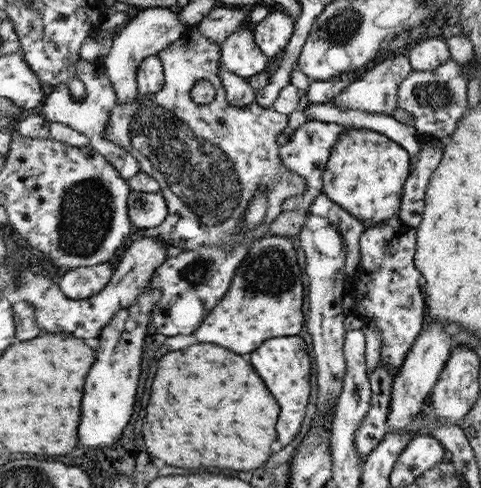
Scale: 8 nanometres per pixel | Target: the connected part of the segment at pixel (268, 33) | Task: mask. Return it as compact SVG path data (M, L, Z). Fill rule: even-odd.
M271 9L260 23L253 25L256 44L268 56L282 54L295 32L295 21L284 10Z

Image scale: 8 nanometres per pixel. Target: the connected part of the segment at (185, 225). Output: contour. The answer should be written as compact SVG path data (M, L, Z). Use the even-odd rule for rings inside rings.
M187 25L187 30L180 35L180 38L176 39L174 43L170 43L157 55L163 63L163 74L166 77L162 89L148 95L148 97L142 97L142 95L138 94L135 104L117 103L114 105L114 108L110 111L108 125L106 125L105 130L103 131L104 139L116 144L116 146L126 148L126 150L128 150L128 154L136 158L141 170L158 181L158 184L160 185L160 194L162 194L164 200L167 201L168 216L164 219L164 222L158 227L143 230L140 232L140 236L158 237L158 239L162 239L170 243L173 248L178 248L179 251L192 250L204 245L222 245L222 247L228 248L228 251L230 251L230 247L235 248L243 241L244 243L248 242L248 244L251 244L256 239L266 236L269 234L270 225L283 214L285 209L284 202L289 198L294 198L294 196L302 196L302 194L306 192L306 188L308 188L308 184L306 184L306 179L304 179L304 177L300 177L298 173L292 173L292 171L284 165L279 153L281 147L276 143L276 136L287 129L287 125L290 122L290 116L288 114L276 112L272 106L262 108L257 102L243 107L230 106L230 104L227 104L227 100L225 99L226 91L224 91L224 85L222 84L222 77L220 77L222 52L220 48L218 48L218 44L208 39L204 33L201 33L196 29L196 27L192 27L192 25ZM200 80L208 80L208 82L210 82L210 84L215 88L214 100L212 100L209 105L199 105L190 97L190 90L192 90L192 88L196 86L196 82L200 82ZM260 188L268 188L268 209L266 210L264 222L260 223L260 226L254 227L254 229L240 229L240 224L244 221L244 216L251 204L251 200L255 198L256 192L259 192Z

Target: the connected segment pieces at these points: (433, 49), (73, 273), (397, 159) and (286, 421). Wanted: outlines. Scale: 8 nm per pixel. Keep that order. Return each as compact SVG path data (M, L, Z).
M445 37L416 40L408 53L413 70L432 71L451 58L451 48Z
M110 263L71 269L58 282L60 288L72 300L82 300L98 295L114 277Z
M348 129L339 136L323 174L323 195L339 204L366 228L398 218L402 184L411 175L411 153L391 137L371 129Z
M280 336L276 340L272 338L264 342L260 346L260 352L250 354L252 364L260 368L260 376L268 380L268 388L276 392L276 400L280 400L280 408L284 408L284 412L280 414L280 440L278 440L283 447L288 446L296 438L304 422L304 412L310 396L310 370L312 370L310 356L306 350L308 346L300 336Z

